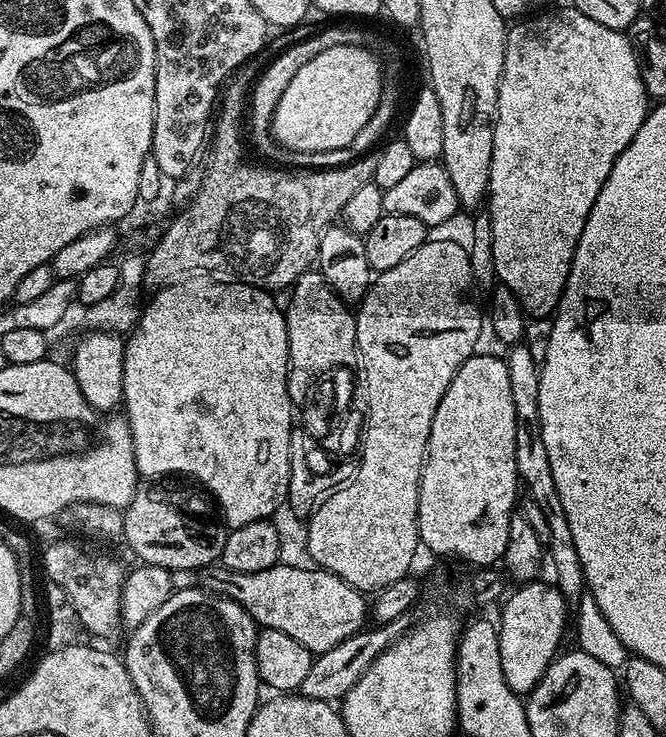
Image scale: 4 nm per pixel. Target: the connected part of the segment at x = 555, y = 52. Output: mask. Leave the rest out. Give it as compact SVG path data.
M571 6L560 8L557 12L548 12L545 16L536 16L525 24L516 24L513 28L511 25L507 29L504 41L504 69L500 75L496 118L492 126L492 157L490 158L486 215L492 227L496 280L516 295L521 309L529 317L548 318L555 313L564 293L566 278L570 274L578 238L582 238L582 226L586 226L588 215L594 206L594 198L598 198L598 190L602 190L602 182L606 182L618 154L622 154L622 150L630 146L634 134L638 134L638 126L642 126L649 111L650 97L644 88L642 61L631 39L624 32L610 30L610 26L602 26L602 22L594 22L594 18L586 18L586 14L582 14Z

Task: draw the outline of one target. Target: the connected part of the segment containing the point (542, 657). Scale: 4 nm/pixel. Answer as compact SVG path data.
M543 580L529 581L521 585L506 602L500 620L497 623L497 632L499 634L499 658L502 663L502 674L505 675L506 684L519 696L526 696L532 692L537 682L541 680L542 674L548 669L549 665L556 658L559 649L558 646L564 634L566 626L566 607L567 600L561 594L560 589L553 583L548 584Z

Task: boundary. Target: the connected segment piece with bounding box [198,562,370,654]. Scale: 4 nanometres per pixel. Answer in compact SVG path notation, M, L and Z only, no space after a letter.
M277 562L257 572L231 572L223 566L209 566L199 569L198 584L201 589L236 602L260 628L282 630L282 634L290 634L290 638L302 642L302 646L314 654L338 646L338 642L365 627L364 619L369 619L370 604L360 589L352 588L323 568L295 568L284 563Z

